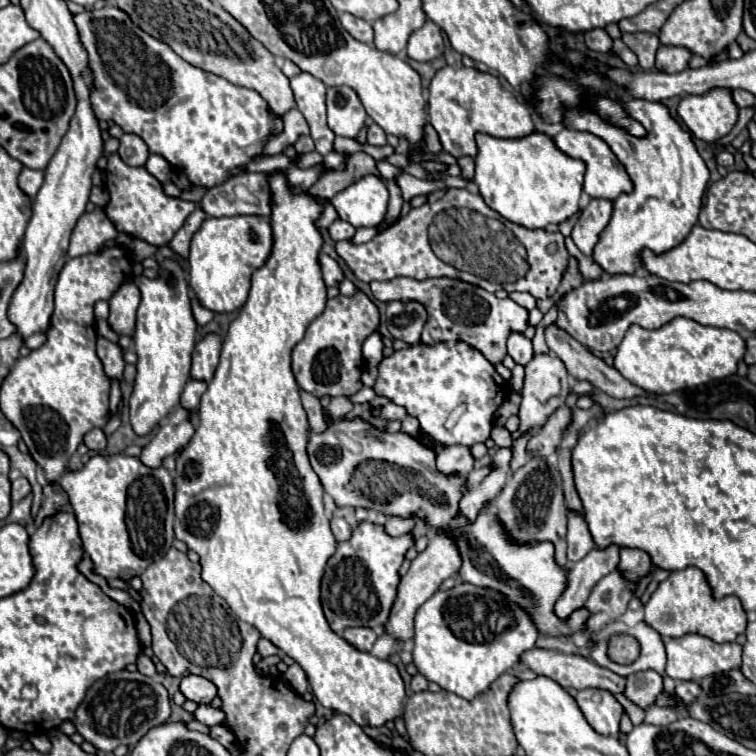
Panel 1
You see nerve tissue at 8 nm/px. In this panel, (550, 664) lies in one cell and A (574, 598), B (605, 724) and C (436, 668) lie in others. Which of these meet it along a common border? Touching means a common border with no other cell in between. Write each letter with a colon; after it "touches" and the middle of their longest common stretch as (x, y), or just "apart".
A: apart
B: touches (597, 688)
C: touches (522, 653)

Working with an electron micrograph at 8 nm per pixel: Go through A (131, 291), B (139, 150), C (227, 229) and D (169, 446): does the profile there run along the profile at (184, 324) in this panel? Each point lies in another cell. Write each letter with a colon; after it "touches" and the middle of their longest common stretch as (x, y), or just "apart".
A: touches (138, 305)
B: apart
C: touches (188, 282)
D: touches (166, 417)

